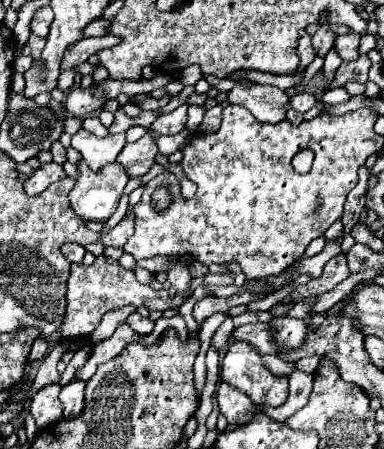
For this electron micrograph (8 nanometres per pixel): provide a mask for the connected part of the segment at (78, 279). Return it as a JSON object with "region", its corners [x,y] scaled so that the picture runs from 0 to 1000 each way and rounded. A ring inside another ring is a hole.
{"region":[[[258,568],[247,577],[247,586],[232,595],[221,595],[211,586],[190,586],[185,612],[174,626],[174,697],[169,697],[169,715],[159,728],[159,746],[164,751],[227,751],[247,737],[247,728],[258,724],[263,706],[279,693],[294,693],[294,688],[310,688],[326,679],[352,679],[352,684],[378,679],[393,693],[451,688],[451,684],[466,684],[487,666],[492,653],[497,653],[497,639],[482,653],[461,653],[451,666],[451,661],[440,661],[440,653],[430,644],[398,648],[393,639],[367,635],[352,621],[346,604],[320,599],[299,577],[284,577],[273,568]]]}

